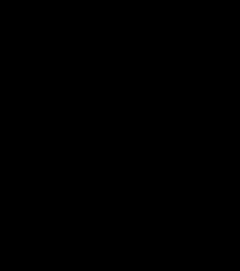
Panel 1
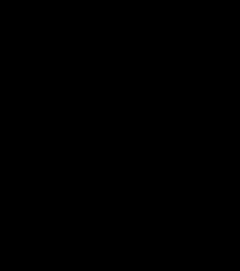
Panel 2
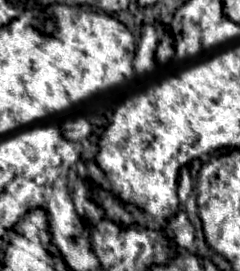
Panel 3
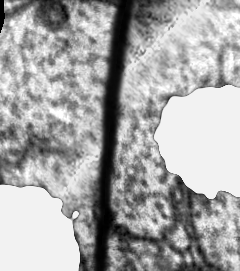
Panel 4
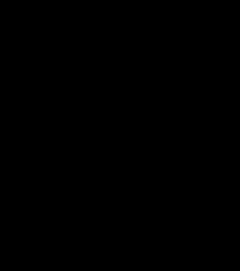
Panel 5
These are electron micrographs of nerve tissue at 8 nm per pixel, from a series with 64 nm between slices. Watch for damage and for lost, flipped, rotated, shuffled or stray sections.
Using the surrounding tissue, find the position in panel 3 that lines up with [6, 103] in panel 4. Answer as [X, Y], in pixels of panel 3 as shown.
[4, 106]

